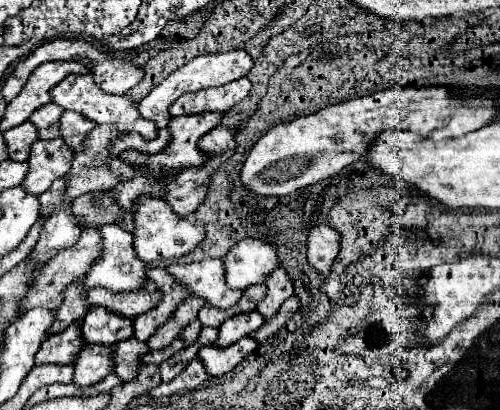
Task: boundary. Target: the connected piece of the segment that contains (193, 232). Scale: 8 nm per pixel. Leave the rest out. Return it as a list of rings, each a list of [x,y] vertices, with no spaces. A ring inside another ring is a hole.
[[[141,196],[135,200],[135,212],[133,212],[133,250],[139,260],[153,262],[153,260],[167,260],[167,258],[179,258],[187,252],[191,252],[203,238],[203,226],[193,224],[191,218],[179,218],[171,212],[171,206],[161,198]]]

